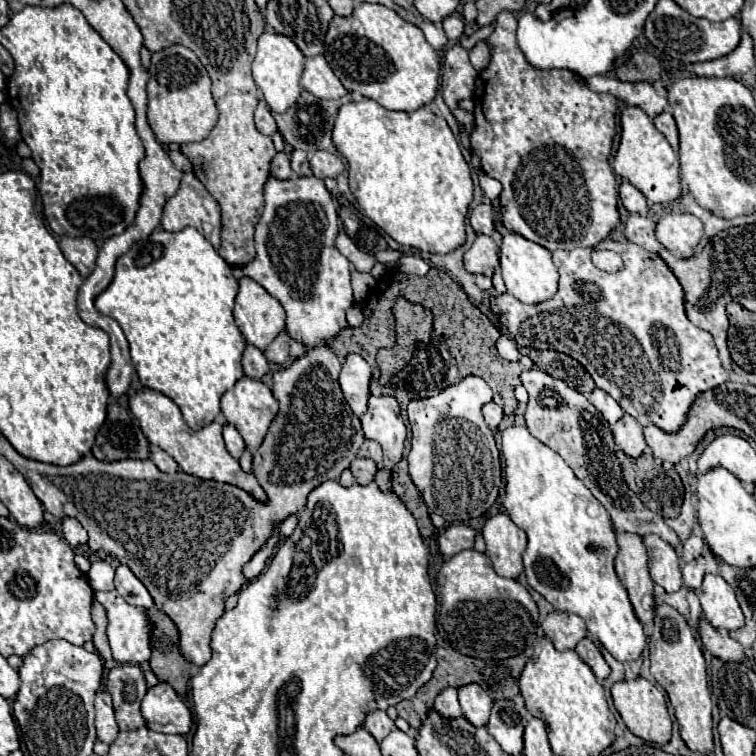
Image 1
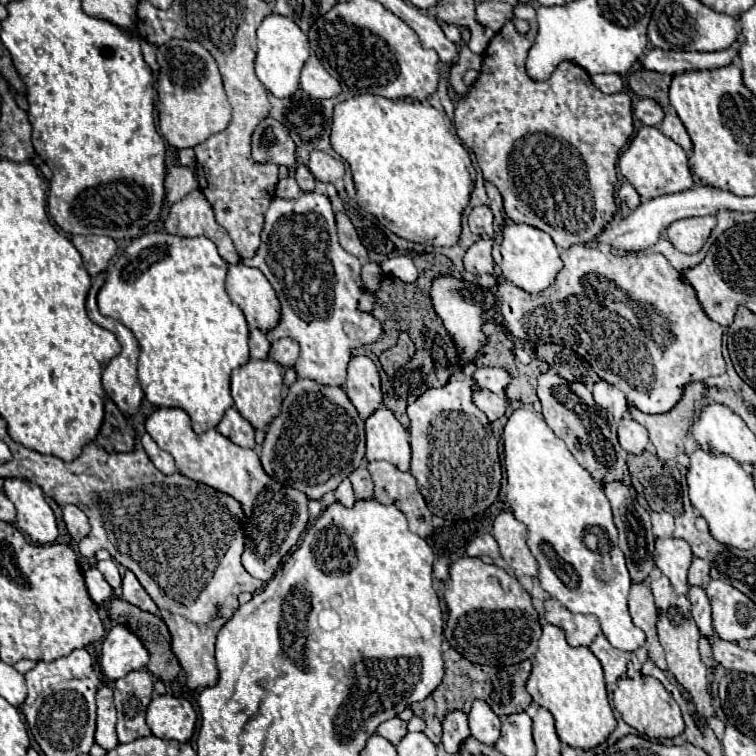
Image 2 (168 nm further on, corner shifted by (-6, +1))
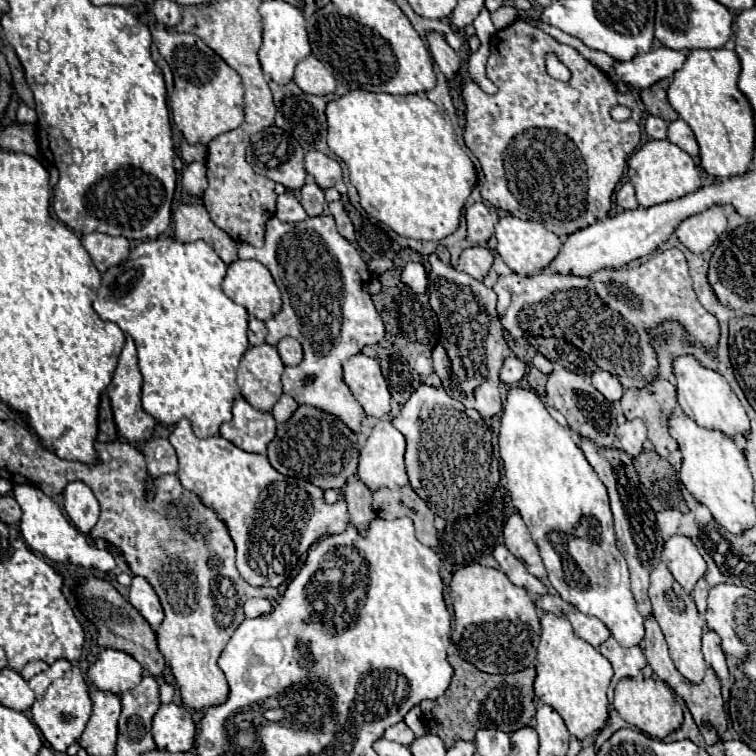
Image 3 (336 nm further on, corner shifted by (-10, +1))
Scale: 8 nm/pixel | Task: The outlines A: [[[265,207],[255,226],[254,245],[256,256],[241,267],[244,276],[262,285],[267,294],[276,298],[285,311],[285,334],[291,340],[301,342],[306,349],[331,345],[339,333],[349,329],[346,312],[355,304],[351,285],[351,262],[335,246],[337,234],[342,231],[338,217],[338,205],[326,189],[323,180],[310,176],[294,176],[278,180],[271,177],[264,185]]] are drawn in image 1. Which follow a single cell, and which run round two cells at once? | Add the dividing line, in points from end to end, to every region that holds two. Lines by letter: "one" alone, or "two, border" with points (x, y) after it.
A: one

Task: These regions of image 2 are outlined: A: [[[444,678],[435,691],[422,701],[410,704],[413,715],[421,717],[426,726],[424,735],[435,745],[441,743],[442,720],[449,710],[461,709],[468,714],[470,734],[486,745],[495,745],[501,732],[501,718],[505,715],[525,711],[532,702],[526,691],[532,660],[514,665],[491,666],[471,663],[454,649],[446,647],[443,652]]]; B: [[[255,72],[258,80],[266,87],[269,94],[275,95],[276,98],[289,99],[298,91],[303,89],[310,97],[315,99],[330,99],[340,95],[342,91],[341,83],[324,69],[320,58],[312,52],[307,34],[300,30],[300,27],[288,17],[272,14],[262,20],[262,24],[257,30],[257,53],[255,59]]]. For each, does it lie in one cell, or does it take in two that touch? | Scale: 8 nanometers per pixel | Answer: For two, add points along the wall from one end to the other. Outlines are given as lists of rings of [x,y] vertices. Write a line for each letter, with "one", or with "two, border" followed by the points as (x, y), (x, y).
A: two, border (469, 714), (471, 703), (476, 698), (482, 698), (500, 718)
B: two, border (311, 51), (301, 69), (299, 77), (300, 88)

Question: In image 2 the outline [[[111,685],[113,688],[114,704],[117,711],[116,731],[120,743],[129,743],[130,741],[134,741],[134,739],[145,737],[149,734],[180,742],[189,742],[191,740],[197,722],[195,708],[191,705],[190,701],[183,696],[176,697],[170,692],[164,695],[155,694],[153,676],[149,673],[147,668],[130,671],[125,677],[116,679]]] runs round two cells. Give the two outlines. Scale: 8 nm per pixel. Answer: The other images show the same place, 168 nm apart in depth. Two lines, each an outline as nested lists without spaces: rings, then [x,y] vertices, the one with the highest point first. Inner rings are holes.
[[[147,668],[130,671],[125,677],[111,683],[113,688],[114,704],[117,711],[117,737],[120,743],[129,743],[134,739],[152,734],[146,723],[147,707],[155,692],[153,676]]]
[[[153,694],[146,723],[152,734],[164,739],[189,742],[196,729],[196,710],[183,696]]]

